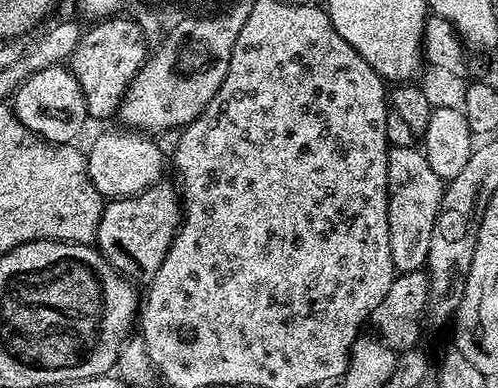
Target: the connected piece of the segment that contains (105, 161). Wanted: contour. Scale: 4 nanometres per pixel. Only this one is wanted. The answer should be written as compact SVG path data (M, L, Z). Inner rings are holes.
M122 129L99 136L87 149L88 174L104 198L130 197L152 188L162 178L163 155L148 134Z

